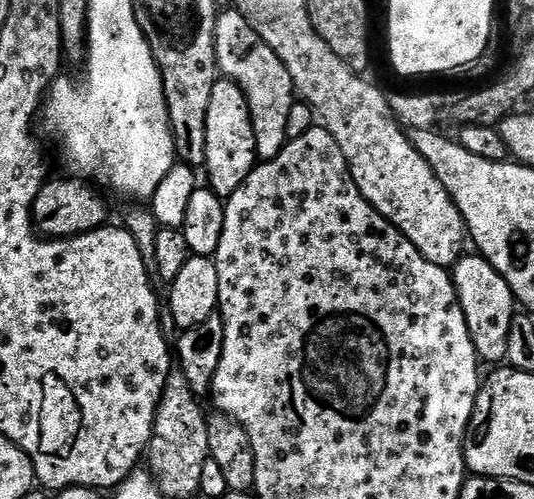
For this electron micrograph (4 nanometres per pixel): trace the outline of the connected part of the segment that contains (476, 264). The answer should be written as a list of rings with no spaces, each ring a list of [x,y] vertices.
[[[463,255],[452,266],[451,276],[453,286],[457,292],[459,303],[463,307],[463,319],[467,319],[467,331],[471,331],[471,343],[475,343],[475,351],[478,358],[482,362],[497,361],[493,363],[501,363],[506,360],[508,332],[511,328],[511,321],[515,314],[515,298],[511,287],[507,283],[507,279],[503,279],[503,275],[499,275],[499,271],[495,271],[495,267],[491,267],[491,263],[487,258],[480,255]]]

